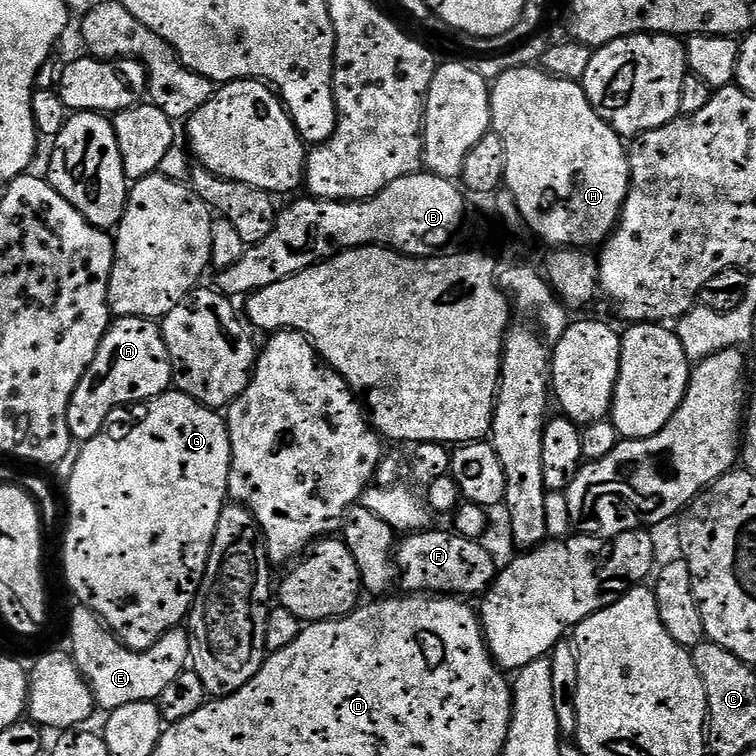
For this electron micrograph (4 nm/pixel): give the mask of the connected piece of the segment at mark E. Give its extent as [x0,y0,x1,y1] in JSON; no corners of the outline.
[68,606,190,710]

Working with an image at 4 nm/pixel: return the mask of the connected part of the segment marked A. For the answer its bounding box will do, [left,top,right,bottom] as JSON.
[66,316,172,441]

